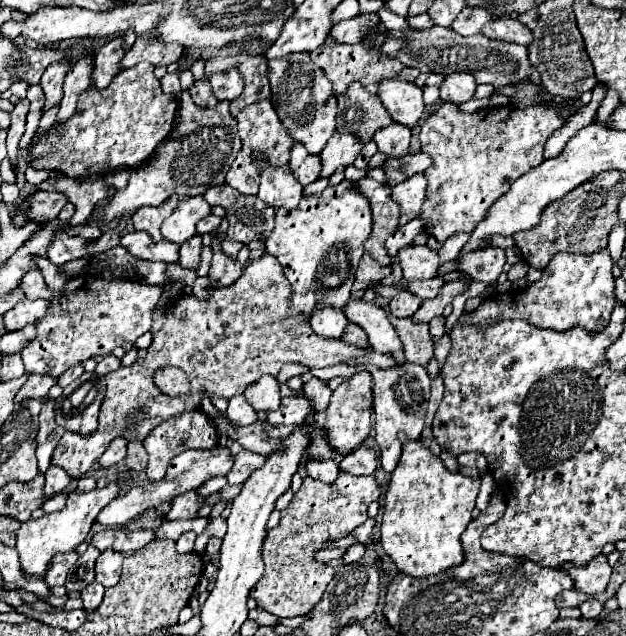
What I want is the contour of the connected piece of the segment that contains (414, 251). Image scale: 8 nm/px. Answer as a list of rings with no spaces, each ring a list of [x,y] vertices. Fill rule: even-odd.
[[[407,246],[399,252],[405,280],[429,280],[439,276],[439,254],[429,246]]]

